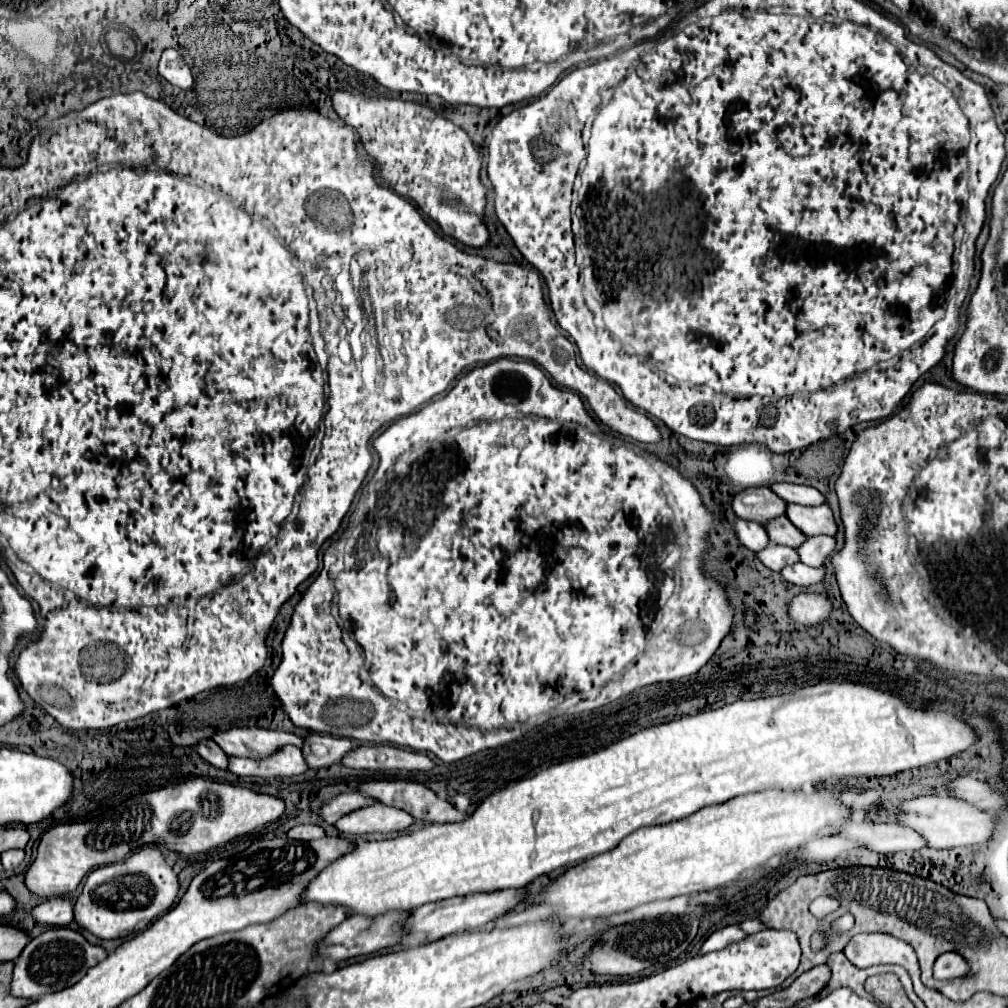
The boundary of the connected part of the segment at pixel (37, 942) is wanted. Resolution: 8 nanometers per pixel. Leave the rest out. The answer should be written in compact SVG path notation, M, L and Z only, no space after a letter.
M68 927L48 929L42 935L34 937L16 959L10 995L22 999L38 999L42 995L56 993L60 989L76 985L86 975L86 971L98 965L102 959L106 959L106 951L98 945L90 945L78 931L72 931Z

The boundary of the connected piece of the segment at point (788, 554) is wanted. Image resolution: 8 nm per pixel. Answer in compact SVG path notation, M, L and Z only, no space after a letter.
M768 545L764 547L764 551L758 551L756 557L772 571L780 571L786 565L792 565L798 561L798 555L792 547L784 547L784 545Z

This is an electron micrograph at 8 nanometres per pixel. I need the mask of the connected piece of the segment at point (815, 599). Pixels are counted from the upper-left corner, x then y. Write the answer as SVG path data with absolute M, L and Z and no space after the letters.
M798 593L788 601L788 617L802 627L816 627L828 621L832 601L824 593Z

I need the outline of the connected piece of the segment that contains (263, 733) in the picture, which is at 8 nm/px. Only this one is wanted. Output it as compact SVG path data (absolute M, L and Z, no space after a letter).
M242 727L230 729L224 733L216 733L212 737L228 755L234 757L248 757L248 759L266 759L280 751L280 747L294 745L302 747L302 739L294 733L286 731L272 731L272 729L258 729L258 727Z

